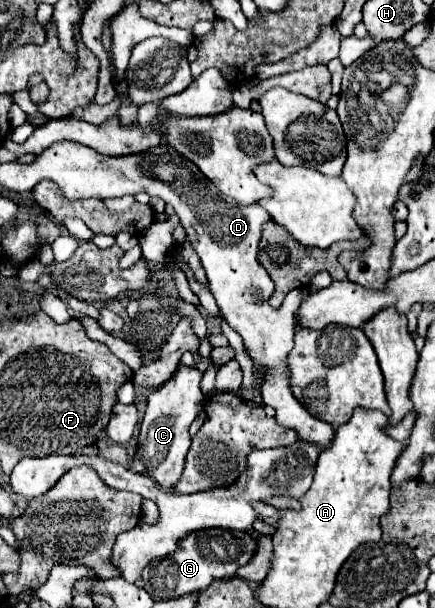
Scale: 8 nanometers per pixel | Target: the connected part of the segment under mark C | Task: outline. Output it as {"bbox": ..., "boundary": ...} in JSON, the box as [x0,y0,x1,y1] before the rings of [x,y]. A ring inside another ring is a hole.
{"bbox":[131,367,205,489],"boundary":[[[183,367],[175,371],[173,377],[167,383],[163,383],[159,389],[155,389],[147,399],[147,411],[141,421],[139,445],[131,465],[137,473],[153,477],[165,489],[173,489],[173,485],[179,481],[183,473],[185,455],[191,445],[189,425],[193,423],[199,409],[203,407],[201,403],[205,401],[199,383],[201,383],[201,371]]]}

